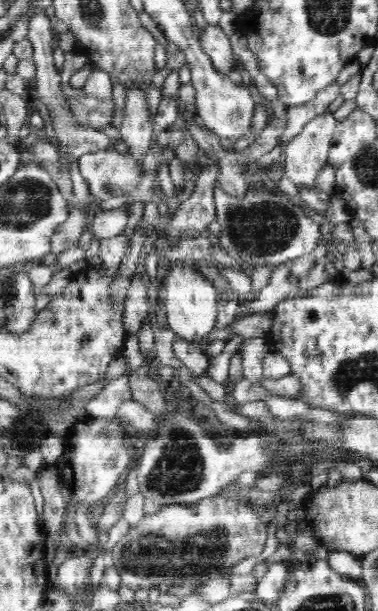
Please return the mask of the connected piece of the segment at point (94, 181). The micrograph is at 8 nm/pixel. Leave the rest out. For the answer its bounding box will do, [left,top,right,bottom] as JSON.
[78,148,165,202]

